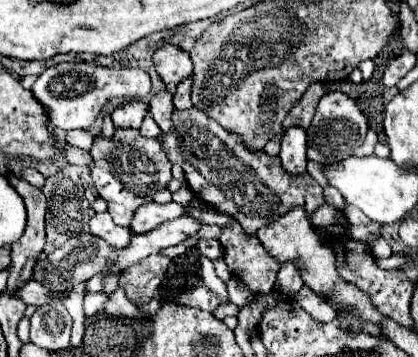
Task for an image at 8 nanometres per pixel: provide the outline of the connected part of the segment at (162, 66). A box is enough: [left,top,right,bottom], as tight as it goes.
[155,45,193,87]

